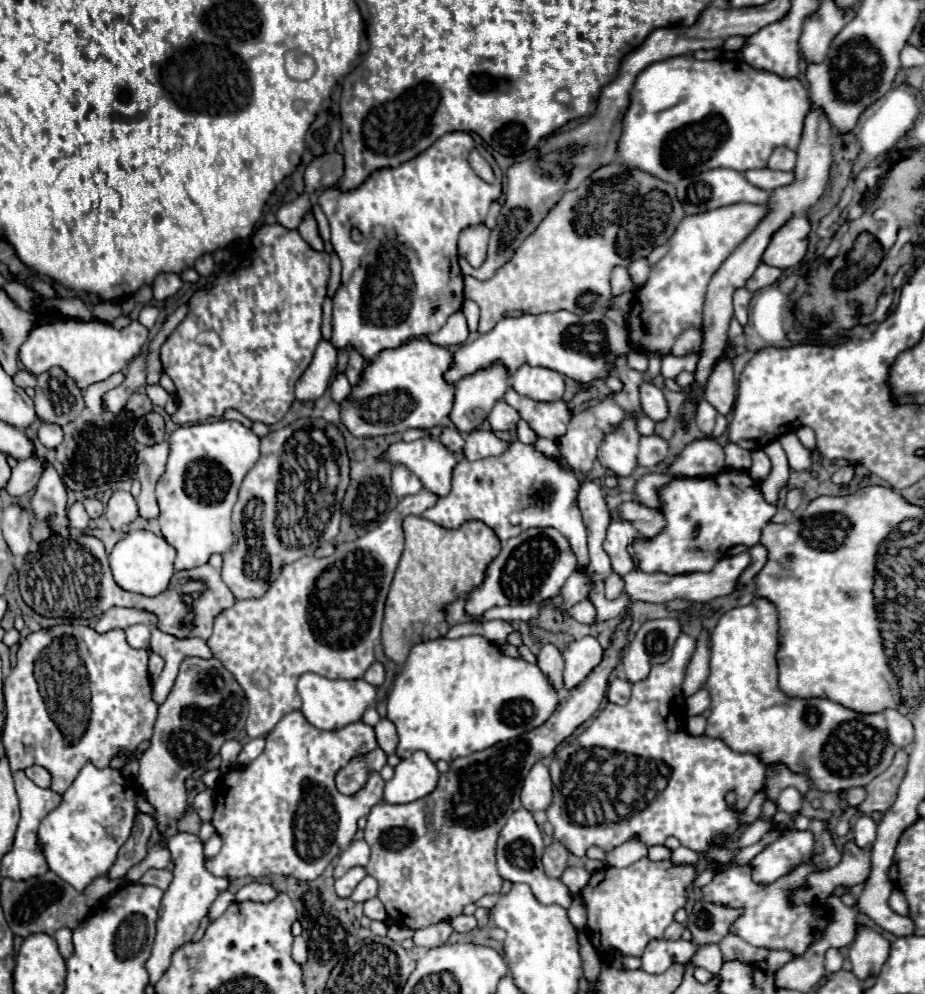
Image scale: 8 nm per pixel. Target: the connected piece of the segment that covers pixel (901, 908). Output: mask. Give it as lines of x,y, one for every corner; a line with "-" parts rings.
898,888
892,890
892,896
890,896
890,908
892,908
896,914
900,914
900,916
906,916
906,914
908,914
908,902
906,902
904,894
902,894

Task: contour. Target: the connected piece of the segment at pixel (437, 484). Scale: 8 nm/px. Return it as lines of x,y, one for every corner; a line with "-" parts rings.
424,436
414,442
396,442
388,448
384,458
392,464
406,464
428,492
440,498
450,494
452,470
458,460
438,438

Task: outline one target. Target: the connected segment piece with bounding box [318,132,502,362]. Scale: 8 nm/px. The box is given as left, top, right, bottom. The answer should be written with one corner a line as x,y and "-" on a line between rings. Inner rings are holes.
466,132
444,134
420,156
396,168
380,168
380,172
372,172
372,176
354,190
344,192
338,186
332,186
318,196
318,204
330,222
330,242
342,262
342,284
332,298
334,330
330,342
336,350
354,348
370,362
382,350
398,348
412,338
440,330
446,320
462,308
464,276
458,266
458,236
468,226
484,224
490,204
502,194
502,170
492,154
484,152
484,158
494,170
494,184
480,180
470,168
468,154
474,146
472,136
-
352,228
358,228
364,234
362,242
350,238

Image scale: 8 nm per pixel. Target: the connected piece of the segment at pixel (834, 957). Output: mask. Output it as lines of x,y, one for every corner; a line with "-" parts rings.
830,948
828,952
826,952
826,974
834,974
834,972
838,972
840,968
842,968
842,956
840,956
840,952
838,950
834,950
834,948

